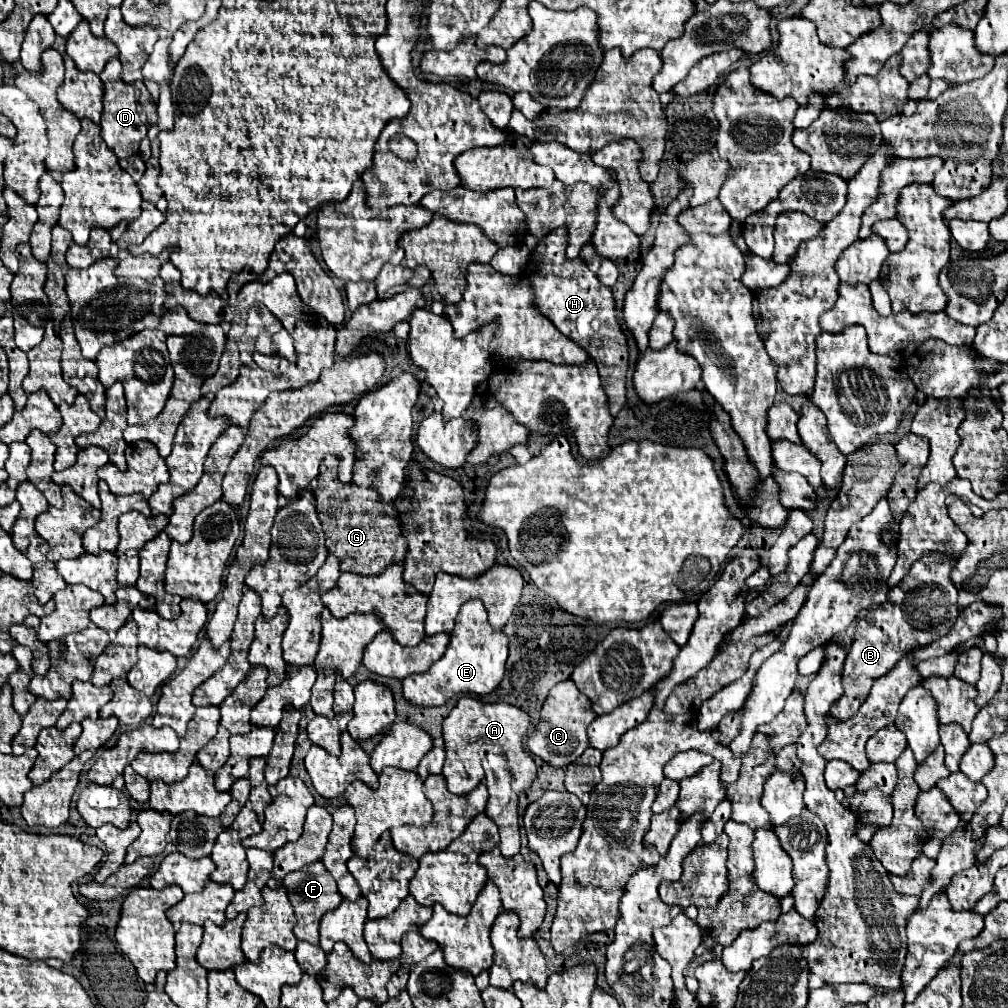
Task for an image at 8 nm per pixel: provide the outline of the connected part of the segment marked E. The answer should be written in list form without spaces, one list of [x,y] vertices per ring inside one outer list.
[[[478,599],[468,601],[462,605],[456,617],[456,627],[450,633],[450,645],[446,653],[426,673],[408,675],[402,681],[404,697],[422,707],[436,707],[444,705],[456,693],[476,693],[476,695],[492,693],[504,677],[506,657],[508,657],[508,637],[504,635],[504,631],[494,629],[488,623],[488,613]]]

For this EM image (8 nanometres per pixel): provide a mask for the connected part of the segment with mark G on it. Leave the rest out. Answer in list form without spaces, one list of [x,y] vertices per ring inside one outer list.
[[[326,455],[314,487],[316,509],[326,531],[326,547],[340,559],[340,569],[358,575],[378,575],[392,563],[404,563],[406,537],[402,535],[402,519],[394,503],[374,499],[374,489],[342,483],[338,479],[338,457]]]

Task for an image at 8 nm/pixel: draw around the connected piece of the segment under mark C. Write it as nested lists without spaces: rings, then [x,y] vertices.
[[[572,679],[562,681],[550,689],[540,715],[542,715],[542,719],[540,719],[534,735],[530,735],[530,739],[528,739],[528,749],[532,755],[542,757],[544,761],[548,761],[554,767],[566,767],[568,763],[572,763],[576,757],[580,757],[586,751],[586,747],[588,747],[586,729],[594,721],[596,715],[590,707],[590,701],[586,699],[586,695],[582,695],[574,687]]]

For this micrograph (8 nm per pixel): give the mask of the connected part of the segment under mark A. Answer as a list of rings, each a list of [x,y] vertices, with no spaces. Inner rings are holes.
[[[460,697],[450,715],[442,723],[444,727],[444,747],[446,761],[442,775],[446,777],[446,785],[450,793],[466,795],[478,783],[484,782],[485,771],[482,766],[482,751],[496,751],[508,757],[508,769],[514,773],[514,791],[522,793],[536,779],[538,767],[534,757],[524,747],[524,737],[528,735],[530,715],[516,705],[506,701],[498,703],[482,703],[474,697]],[[478,777],[478,779],[476,779]]]

